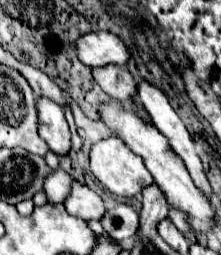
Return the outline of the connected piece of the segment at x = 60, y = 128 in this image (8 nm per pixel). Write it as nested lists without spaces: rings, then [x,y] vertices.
[[[41,97],[36,108],[40,127],[38,133],[40,137],[48,143],[50,151],[54,151],[58,157],[68,155],[72,141],[70,141],[70,129],[66,123],[65,111],[58,104]]]

